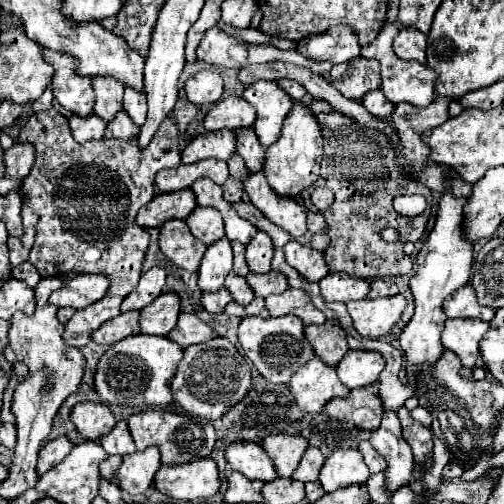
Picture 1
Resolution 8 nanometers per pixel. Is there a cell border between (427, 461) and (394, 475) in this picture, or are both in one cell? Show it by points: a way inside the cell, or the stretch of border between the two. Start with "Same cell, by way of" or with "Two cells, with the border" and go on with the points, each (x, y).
Two cells, with the border (398, 414), (403, 437), (405, 438), (405, 441), (407, 441), (407, 443), (411, 446), (415, 463)

